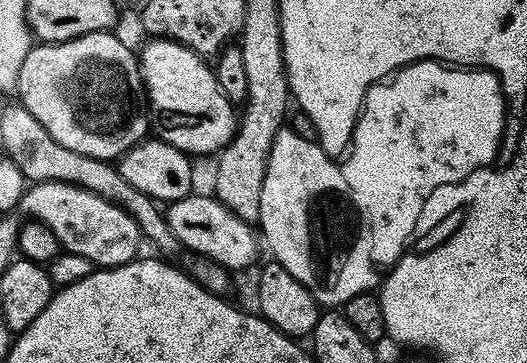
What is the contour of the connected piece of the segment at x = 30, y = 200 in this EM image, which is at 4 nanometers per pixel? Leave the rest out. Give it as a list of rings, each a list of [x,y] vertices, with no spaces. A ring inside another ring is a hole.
[[[37,181],[25,188],[18,200],[25,218],[41,221],[58,235],[61,246],[68,253],[86,255],[96,267],[125,265],[137,256],[136,248],[142,245],[140,228],[132,216],[114,203],[94,195],[77,185],[61,181]]]

